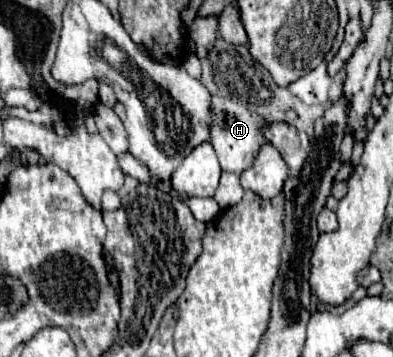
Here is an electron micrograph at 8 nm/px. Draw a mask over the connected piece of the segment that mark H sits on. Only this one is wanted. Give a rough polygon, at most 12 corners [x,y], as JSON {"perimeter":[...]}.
{"perimeter":[[212,96],[210,142],[224,172],[242,174],[268,142],[268,122]]}

